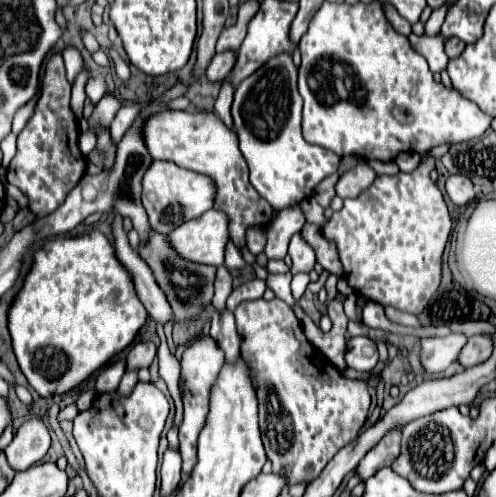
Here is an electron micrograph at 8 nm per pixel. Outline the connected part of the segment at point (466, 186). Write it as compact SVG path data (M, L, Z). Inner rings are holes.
M448 176L448 180L446 180L446 190L448 190L450 200L452 200L456 206L466 206L466 204L470 204L470 202L476 198L474 184L472 184L472 180L468 180L466 176Z

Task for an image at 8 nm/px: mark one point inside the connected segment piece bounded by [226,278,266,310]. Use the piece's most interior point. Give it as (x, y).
(251, 289)

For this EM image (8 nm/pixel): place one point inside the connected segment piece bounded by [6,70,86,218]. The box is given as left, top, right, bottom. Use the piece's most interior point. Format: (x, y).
(47, 166)

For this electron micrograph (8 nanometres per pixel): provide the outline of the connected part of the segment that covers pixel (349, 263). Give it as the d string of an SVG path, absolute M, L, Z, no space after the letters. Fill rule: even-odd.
M428 154L426 160L410 174L400 172L396 176L378 176L374 184L356 200L344 200L344 208L340 212L334 212L330 222L324 226L324 236L338 244L344 278L358 294L364 294L366 298L382 306L394 306L416 316L426 308L428 300L440 286L442 254L452 230L450 212L442 198L442 192L430 180L432 170L434 158Z

